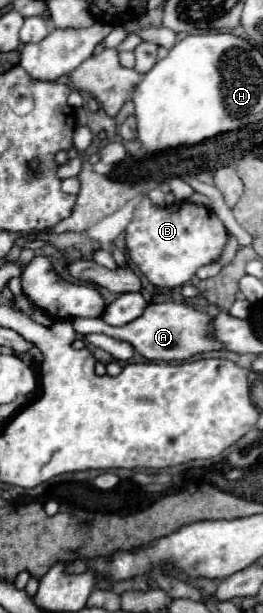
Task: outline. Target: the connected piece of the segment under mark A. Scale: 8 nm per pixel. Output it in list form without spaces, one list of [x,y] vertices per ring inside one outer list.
[[[163,302],[163,304],[149,304],[145,312],[125,324],[125,326],[107,326],[101,318],[75,318],[75,332],[77,334],[105,334],[121,342],[129,342],[143,358],[147,360],[185,360],[195,354],[207,352],[207,350],[219,350],[223,348],[215,338],[213,338],[213,326],[211,318],[195,308],[189,308],[185,304],[177,302]]]

